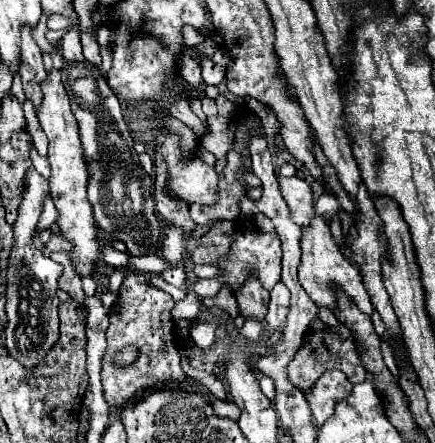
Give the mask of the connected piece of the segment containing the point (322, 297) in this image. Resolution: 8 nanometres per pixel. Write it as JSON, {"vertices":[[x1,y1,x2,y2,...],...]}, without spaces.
{"vertices":[[314,215,310,219,310,225,302,229,302,263,300,263,298,279,300,279,300,285,304,287,304,291,310,295,310,299,316,305,324,305,328,309,334,309,334,295,330,295,330,283,338,283,354,299,354,303,358,303,360,311,366,311,368,315,374,311,374,307,370,303,370,295,362,283,358,269,352,267,344,259,344,255,340,253,340,249,336,247,334,239,330,235,328,223,318,215]]}

